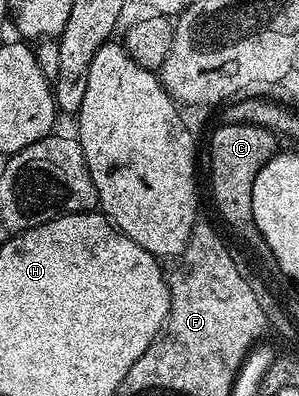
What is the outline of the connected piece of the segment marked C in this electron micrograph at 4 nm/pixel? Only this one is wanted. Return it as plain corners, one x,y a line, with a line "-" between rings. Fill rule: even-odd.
224,122
213,127
216,134
215,147
213,148
213,164
215,165
216,199
224,216
228,217
235,229
249,239
252,252
260,254
262,259
270,253
258,226
254,222
252,209
252,195
254,194
254,178
262,166
271,156
277,155
278,136
269,129
258,125
248,125
243,122

